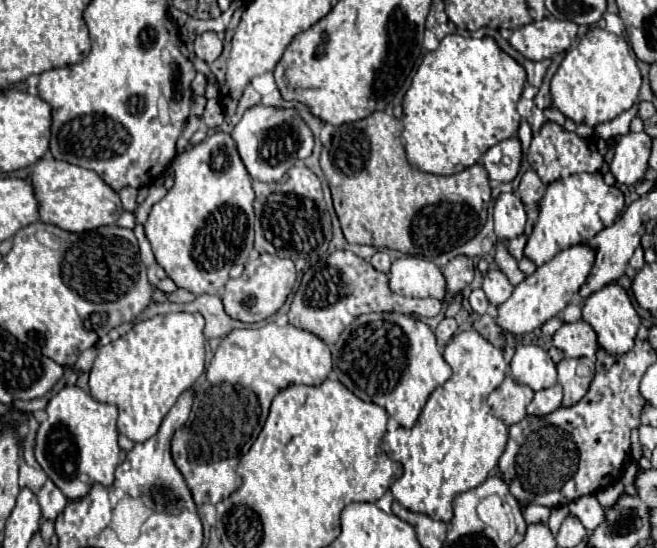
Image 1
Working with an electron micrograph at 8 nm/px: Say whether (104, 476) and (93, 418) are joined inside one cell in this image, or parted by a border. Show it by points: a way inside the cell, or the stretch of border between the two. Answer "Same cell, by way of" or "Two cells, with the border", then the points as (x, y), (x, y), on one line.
Same cell, by way of (92, 470), (88, 449), (81, 428)

